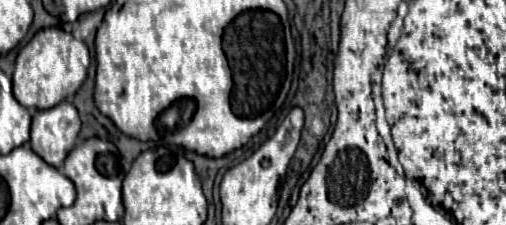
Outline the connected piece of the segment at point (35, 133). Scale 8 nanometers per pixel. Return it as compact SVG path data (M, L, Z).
M64 100L56 108L38 110L32 116L30 148L48 164L60 168L64 156L72 150L78 132L80 132L78 110Z

